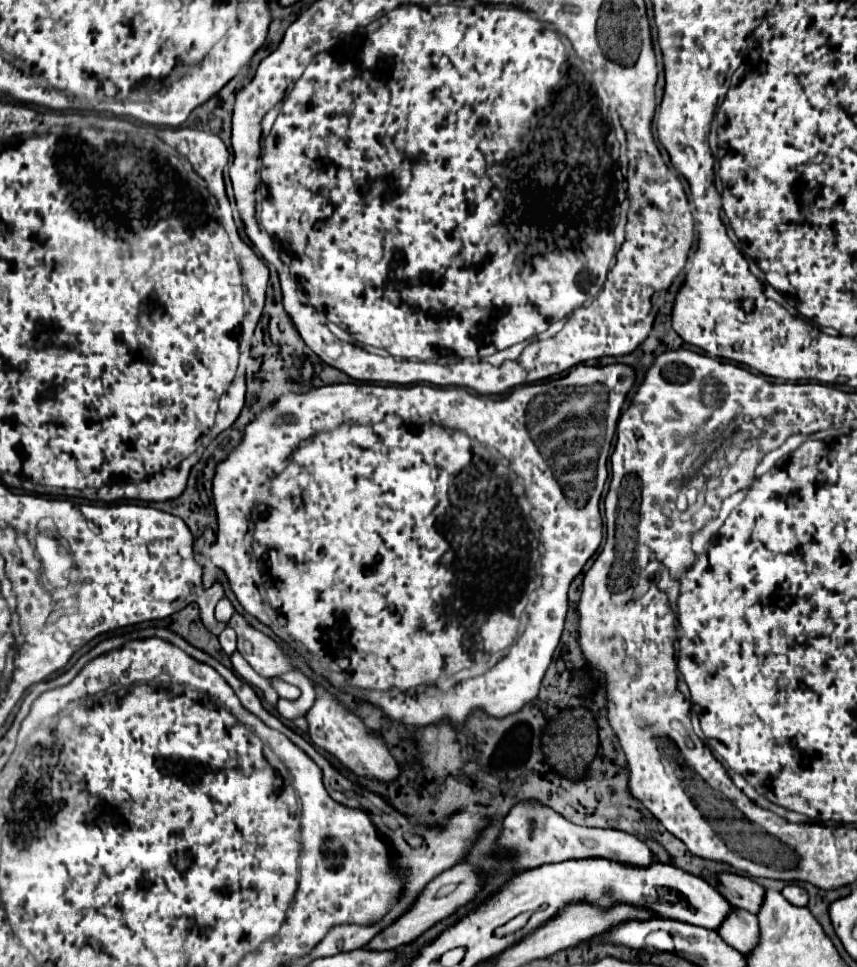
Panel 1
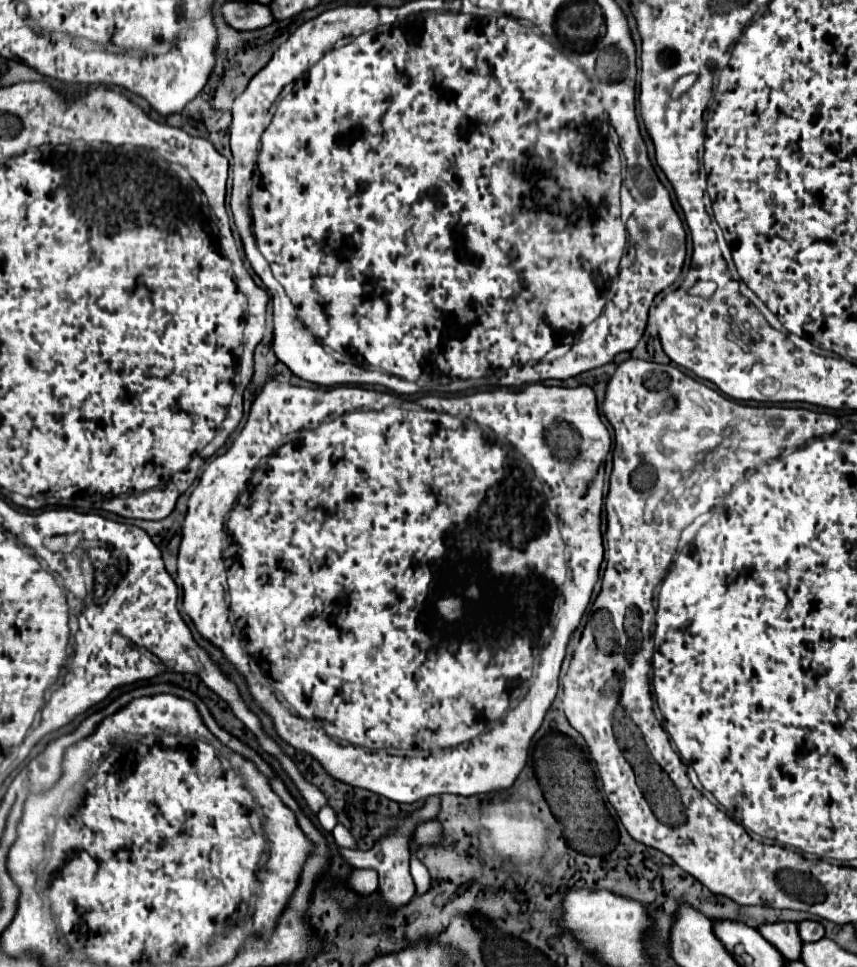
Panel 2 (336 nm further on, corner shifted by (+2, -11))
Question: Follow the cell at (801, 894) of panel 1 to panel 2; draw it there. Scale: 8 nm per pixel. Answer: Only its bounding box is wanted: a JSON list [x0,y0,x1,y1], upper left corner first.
[798,921,824,941]

